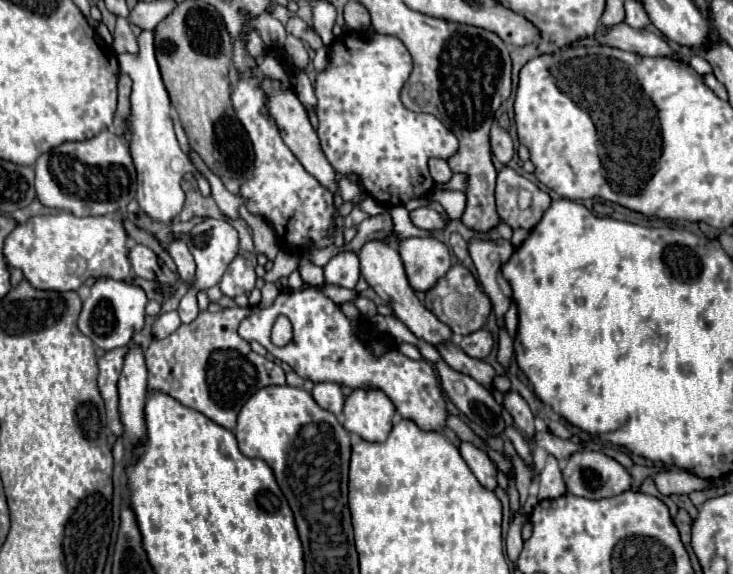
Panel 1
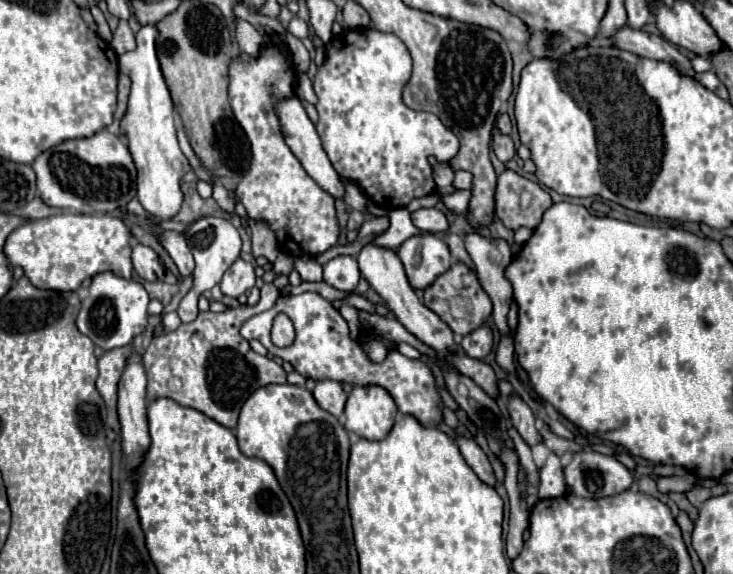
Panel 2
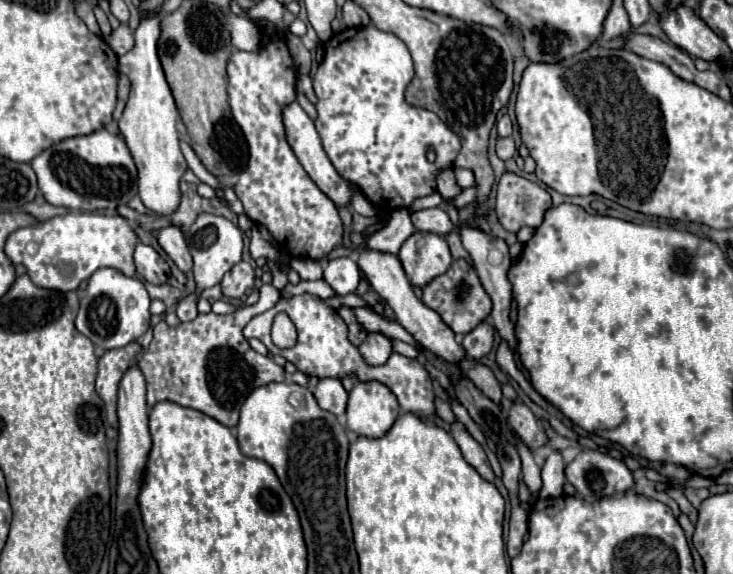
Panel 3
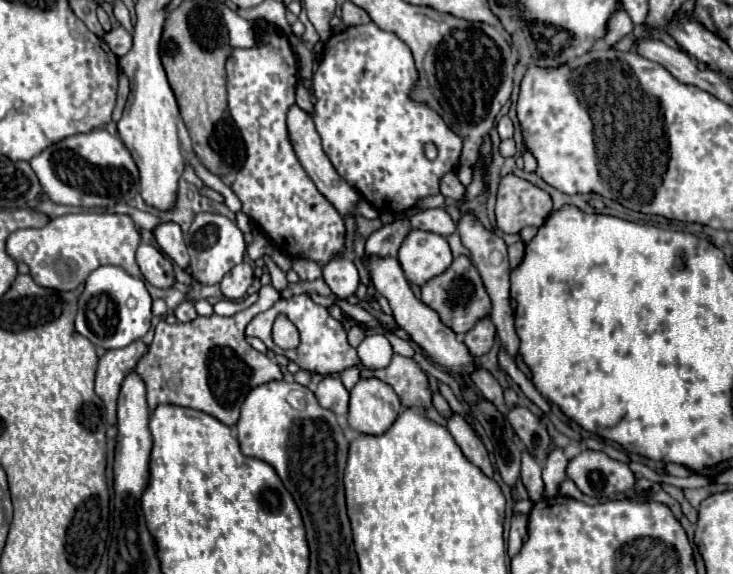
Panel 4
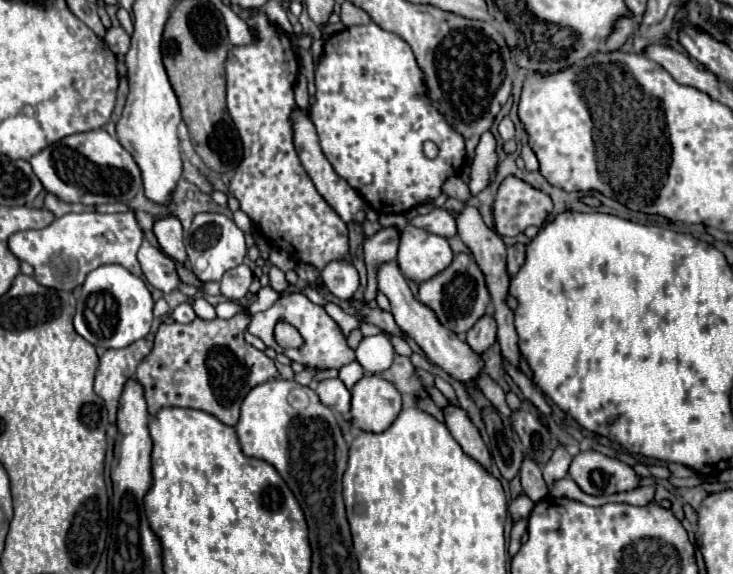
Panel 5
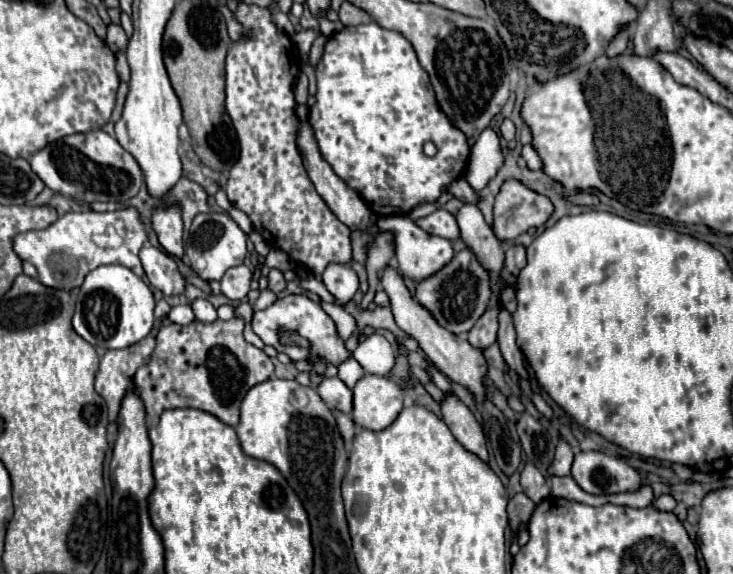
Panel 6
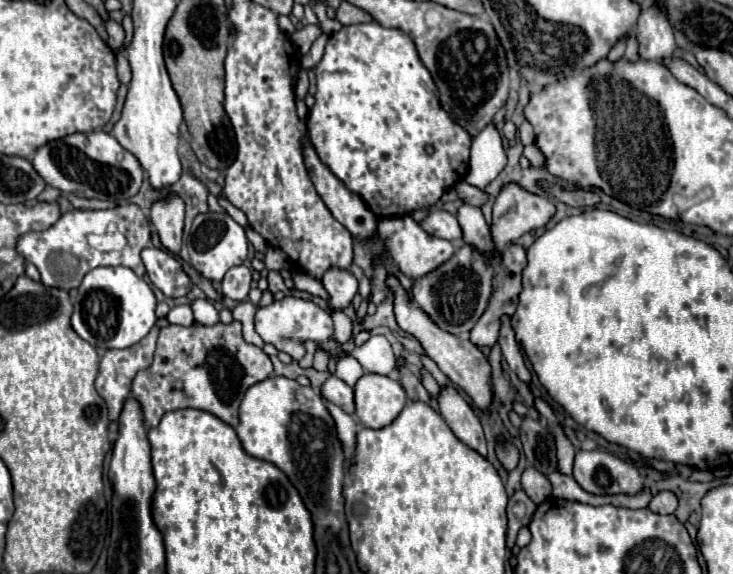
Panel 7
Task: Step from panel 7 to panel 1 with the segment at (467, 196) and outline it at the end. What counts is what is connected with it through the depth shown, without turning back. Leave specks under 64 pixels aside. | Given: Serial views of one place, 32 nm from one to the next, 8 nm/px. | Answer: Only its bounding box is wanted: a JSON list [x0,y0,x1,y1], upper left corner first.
[428,160,452,184]

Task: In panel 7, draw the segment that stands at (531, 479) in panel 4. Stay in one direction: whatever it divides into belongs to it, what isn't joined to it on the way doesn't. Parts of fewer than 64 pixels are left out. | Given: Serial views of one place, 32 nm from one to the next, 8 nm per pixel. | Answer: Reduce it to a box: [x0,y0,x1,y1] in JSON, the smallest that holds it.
[522,468,552,504]

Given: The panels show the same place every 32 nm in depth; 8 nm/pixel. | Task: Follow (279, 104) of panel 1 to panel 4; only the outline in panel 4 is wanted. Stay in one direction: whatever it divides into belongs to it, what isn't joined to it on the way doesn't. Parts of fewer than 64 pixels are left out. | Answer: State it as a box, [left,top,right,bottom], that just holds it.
[288,104,360,216]

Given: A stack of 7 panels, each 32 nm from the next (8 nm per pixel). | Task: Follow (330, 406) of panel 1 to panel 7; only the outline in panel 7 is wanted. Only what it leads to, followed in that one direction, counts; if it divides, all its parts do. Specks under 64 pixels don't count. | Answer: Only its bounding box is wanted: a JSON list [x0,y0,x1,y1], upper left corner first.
[320,376,356,416]

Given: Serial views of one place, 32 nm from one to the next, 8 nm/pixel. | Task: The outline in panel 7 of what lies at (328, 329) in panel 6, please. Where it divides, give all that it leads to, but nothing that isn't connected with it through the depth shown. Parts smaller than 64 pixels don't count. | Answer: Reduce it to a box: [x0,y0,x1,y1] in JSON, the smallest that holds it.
[256,296,342,360]

